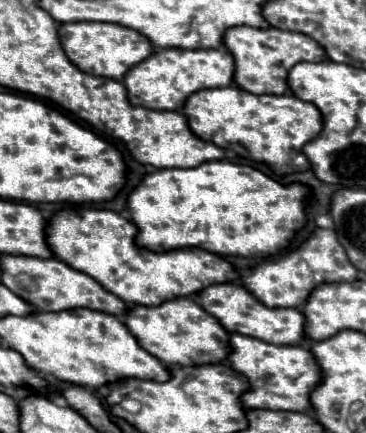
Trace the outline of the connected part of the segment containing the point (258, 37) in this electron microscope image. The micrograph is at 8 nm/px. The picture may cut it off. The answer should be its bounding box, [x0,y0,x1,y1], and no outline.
[224,27,324,95]

